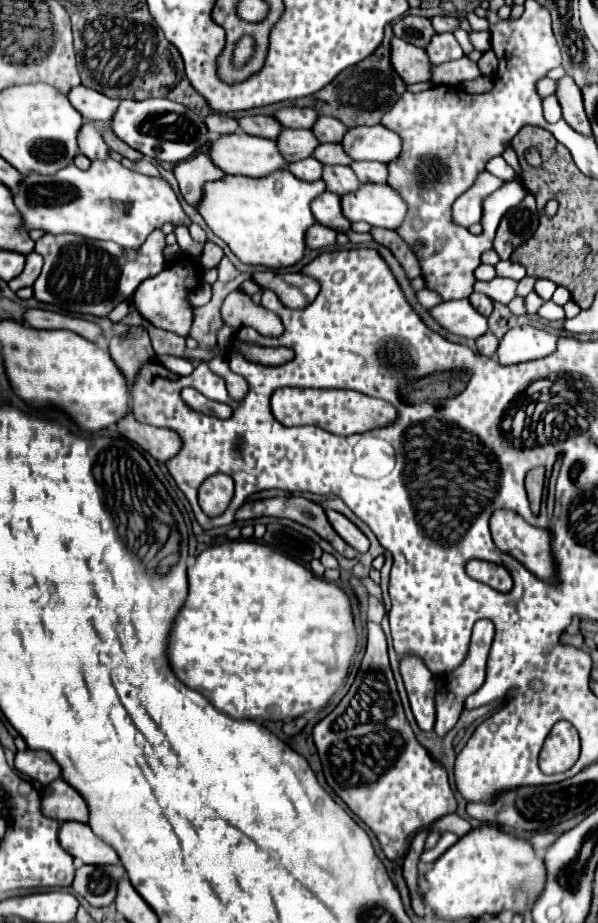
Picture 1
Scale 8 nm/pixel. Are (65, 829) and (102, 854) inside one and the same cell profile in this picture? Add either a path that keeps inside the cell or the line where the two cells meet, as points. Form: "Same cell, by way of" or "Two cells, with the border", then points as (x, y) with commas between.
Same cell, by way of (82, 842)

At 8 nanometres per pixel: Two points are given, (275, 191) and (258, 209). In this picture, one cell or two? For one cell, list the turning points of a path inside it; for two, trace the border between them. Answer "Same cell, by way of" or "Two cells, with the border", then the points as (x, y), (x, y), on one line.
Same cell, by way of (268, 201)

